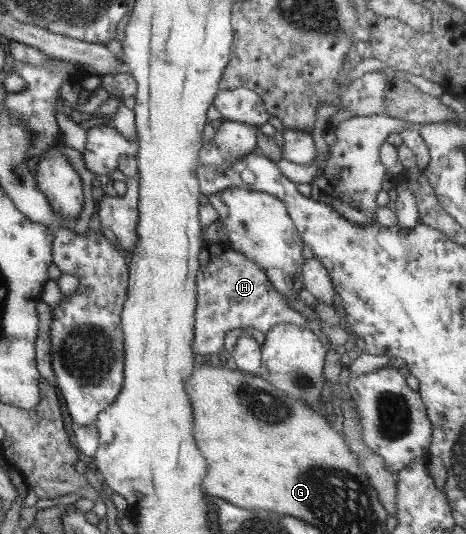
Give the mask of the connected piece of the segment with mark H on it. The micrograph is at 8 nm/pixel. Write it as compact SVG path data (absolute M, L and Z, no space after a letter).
M201 236L201 250L196 273L196 308L191 349L196 356L219 353L227 331L254 328L263 334L276 323L306 326L305 318L290 308L285 298L268 282L265 272L248 257L226 243L213 244Z

